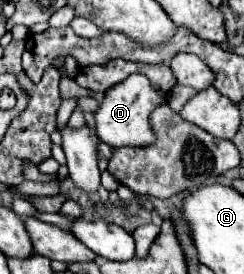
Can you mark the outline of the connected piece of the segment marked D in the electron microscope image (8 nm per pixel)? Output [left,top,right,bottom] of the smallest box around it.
[95,74,163,148]

